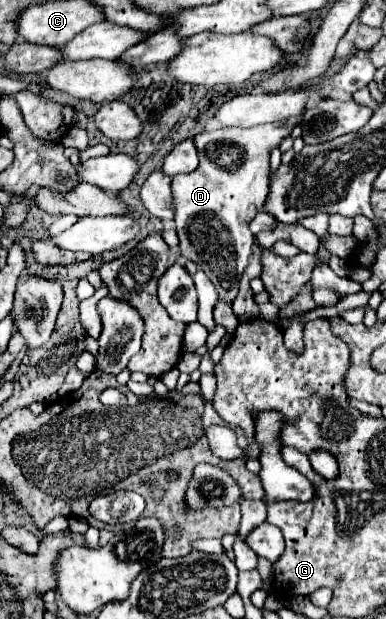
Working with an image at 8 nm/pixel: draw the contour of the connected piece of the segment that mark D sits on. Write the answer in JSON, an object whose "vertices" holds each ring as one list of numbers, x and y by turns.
{"vertices":[[288,119,252,127,252,129,216,129,214,133,198,133,194,137,194,145,200,155,200,167,190,175,180,175,172,179,174,191,174,207,176,207,176,231,180,237,182,257,194,261,214,283,218,301,232,303,238,295,238,283,242,271,248,265,248,257,252,255,254,235,248,229,248,223,254,219,258,211,264,209,264,201,268,195,268,179,270,179,270,149,280,145,280,141,290,135,298,119]]}

